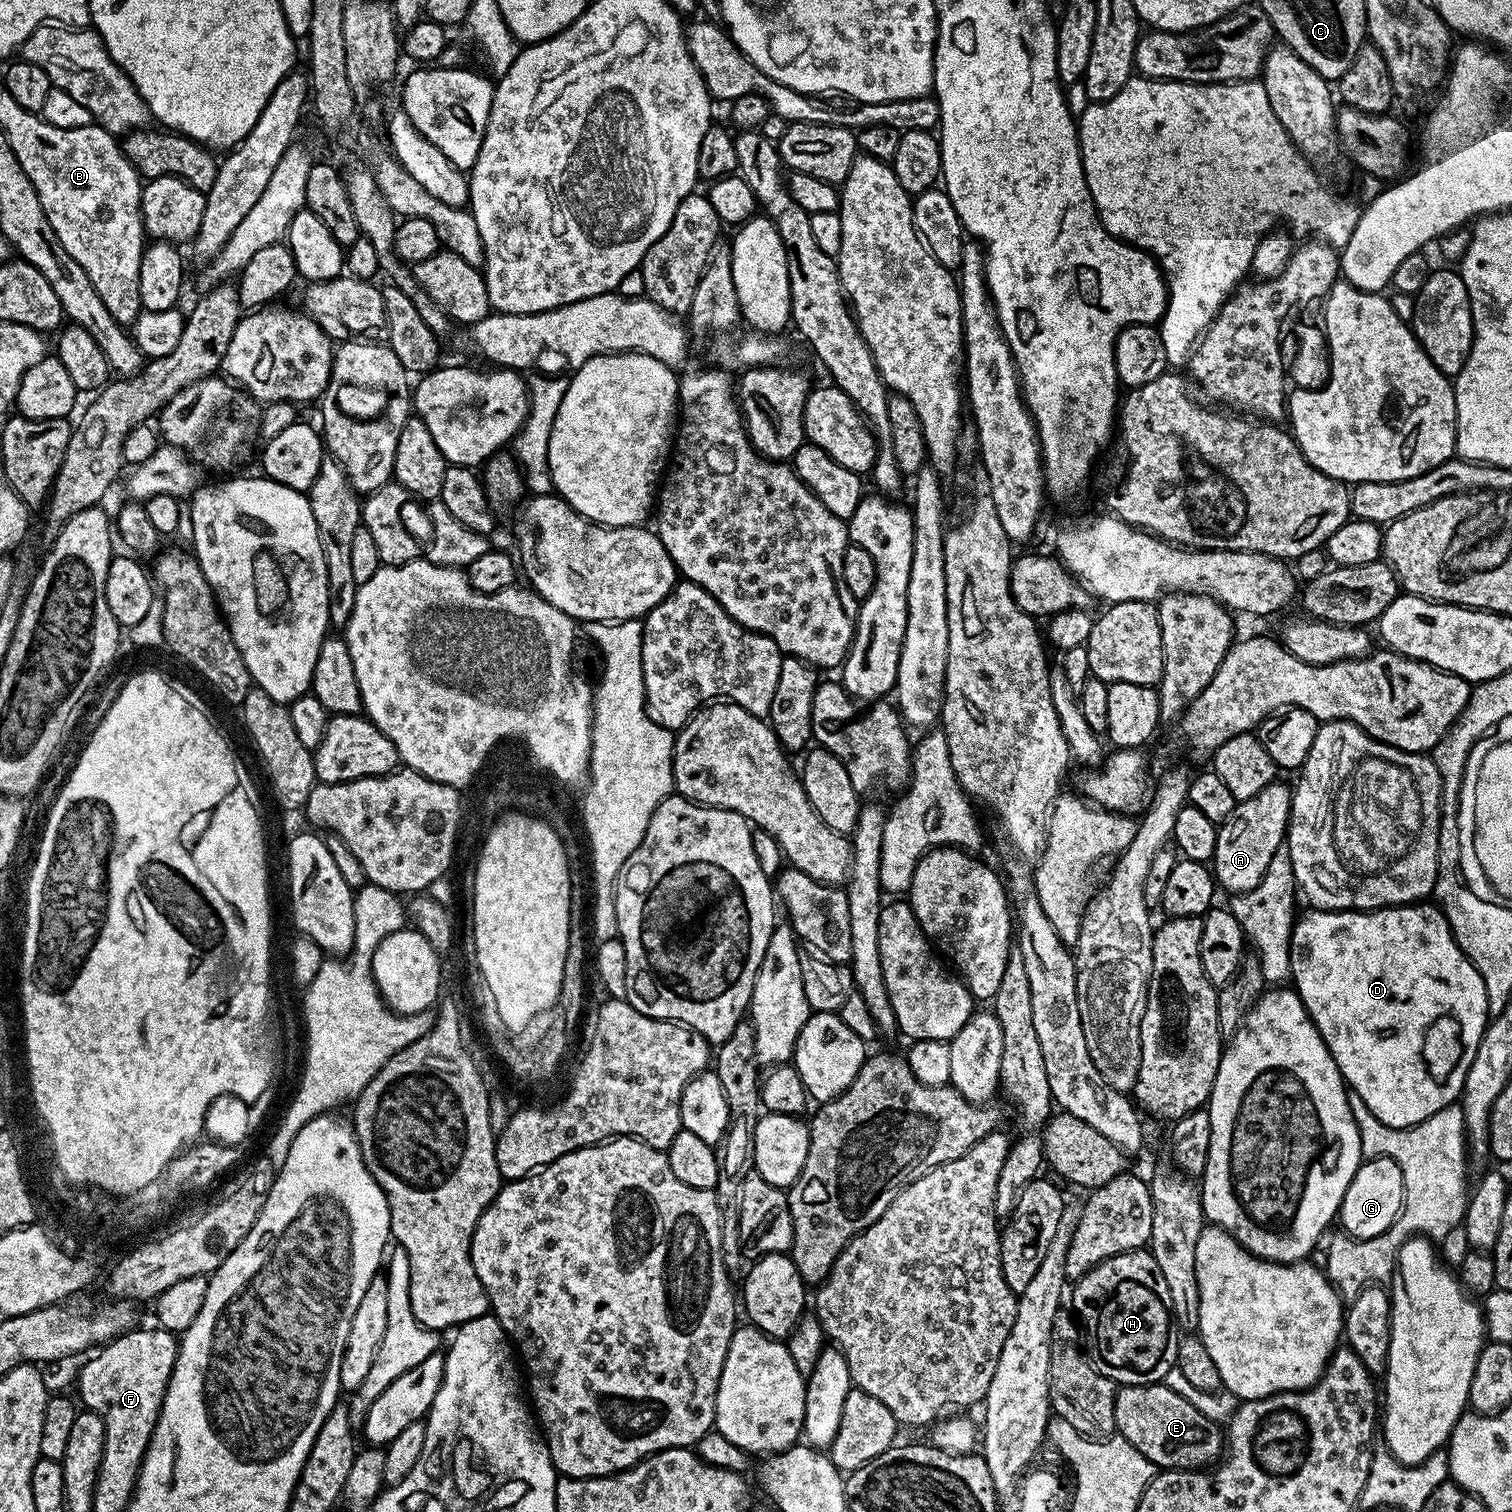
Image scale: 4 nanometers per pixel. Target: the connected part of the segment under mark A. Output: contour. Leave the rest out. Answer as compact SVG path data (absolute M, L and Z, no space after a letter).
M1273 782L1266 786L1266 790L1258 790L1254 798L1246 798L1239 801L1236 808L1226 817L1224 823L1219 825L1216 830L1216 849L1212 855L1210 864L1214 869L1214 879L1221 889L1224 888L1228 894L1239 894L1254 890L1258 882L1266 874L1274 854L1285 843L1288 830L1288 817L1292 815L1292 793L1293 789L1288 788L1281 782Z

